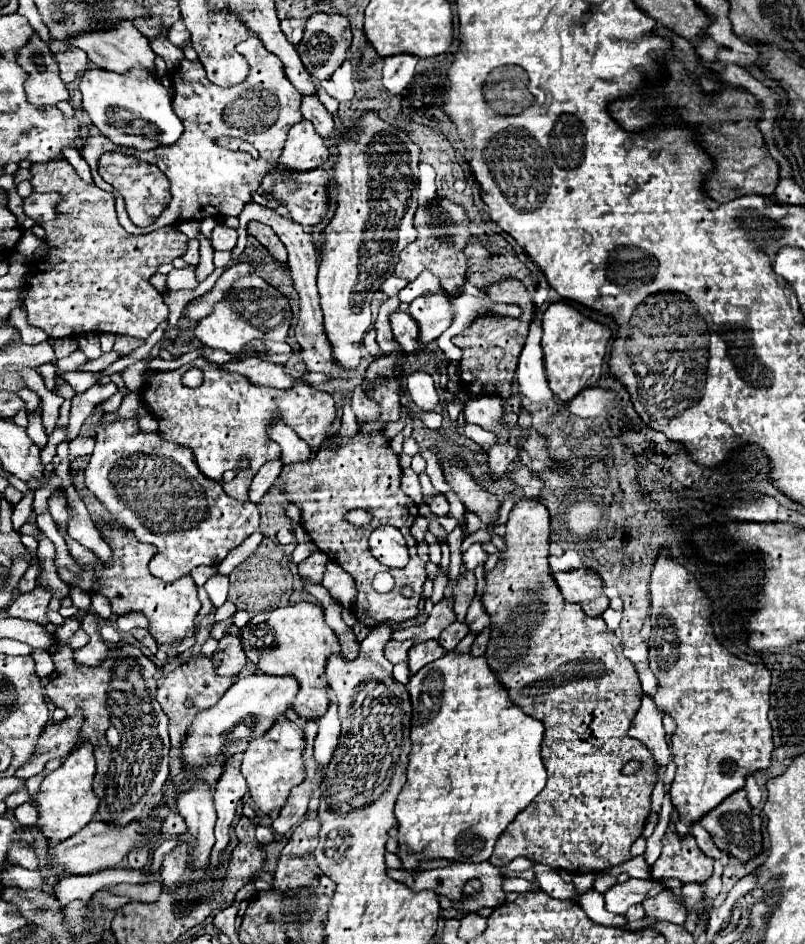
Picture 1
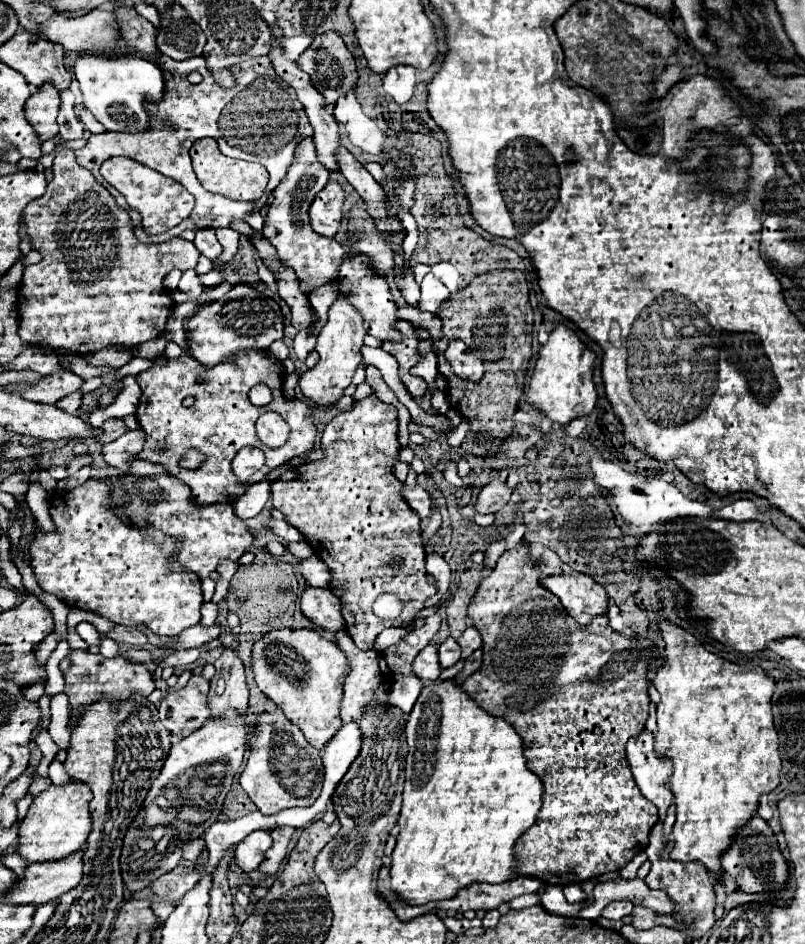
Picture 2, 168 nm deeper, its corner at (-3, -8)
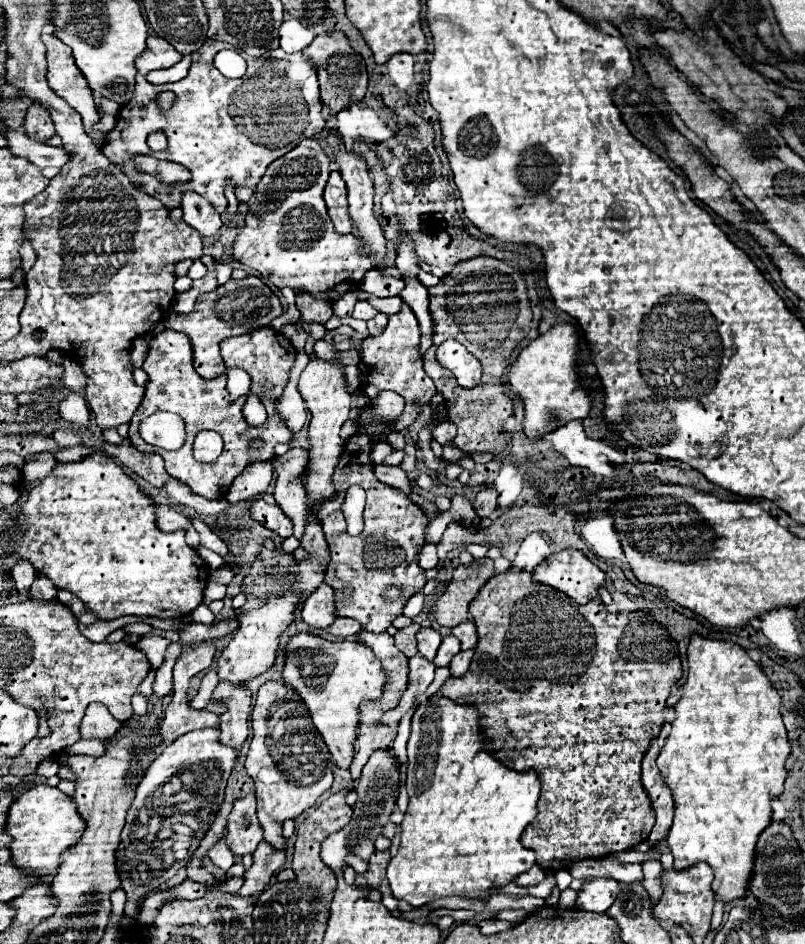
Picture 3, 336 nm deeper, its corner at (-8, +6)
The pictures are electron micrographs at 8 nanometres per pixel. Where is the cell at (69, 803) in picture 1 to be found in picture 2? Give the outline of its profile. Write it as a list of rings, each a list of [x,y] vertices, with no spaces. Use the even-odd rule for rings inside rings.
[[[69,780],[63,786],[51,784],[45,792],[41,792],[33,804],[29,806],[27,816],[19,824],[19,854],[27,862],[45,862],[45,860],[61,860],[75,850],[81,850],[85,838],[89,838],[89,830],[93,820],[89,818],[89,802],[93,792],[87,790],[83,782]]]

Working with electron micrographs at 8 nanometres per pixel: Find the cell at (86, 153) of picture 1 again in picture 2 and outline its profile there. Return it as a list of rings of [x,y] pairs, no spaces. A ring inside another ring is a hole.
[[[159,56],[157,58],[159,68],[163,70],[165,78],[165,98],[159,106],[149,106],[151,116],[151,128],[145,134],[115,134],[115,132],[103,132],[103,134],[91,134],[87,144],[79,150],[75,150],[77,162],[91,170],[95,178],[101,178],[99,166],[113,156],[127,156],[133,158],[163,176],[169,176],[177,180],[185,190],[189,190],[195,196],[195,208],[187,220],[183,220],[179,226],[165,234],[157,236],[147,236],[141,228],[141,218],[137,212],[127,208],[123,204],[123,210],[129,212],[133,220],[135,234],[141,242],[165,242],[175,236],[179,236],[183,230],[201,230],[201,228],[221,228],[229,226],[233,220],[245,220],[257,206],[263,206],[267,202],[267,196],[277,188],[281,178],[287,174],[287,168],[293,162],[293,150],[295,146],[305,138],[313,136],[313,128],[305,116],[305,110],[301,102],[295,96],[295,90],[281,80],[267,56],[251,56],[249,60],[231,66],[237,86],[231,90],[223,90],[213,82],[213,76],[205,64],[203,56],[191,58],[191,60],[173,60],[169,56]],[[197,70],[201,72],[203,80],[199,84],[191,84],[187,76]],[[203,136],[213,136],[219,142],[219,148],[225,156],[231,158],[241,158],[241,160],[251,160],[259,162],[267,168],[269,172],[269,184],[257,202],[237,202],[223,198],[219,194],[213,194],[201,186],[197,180],[191,160],[189,160],[189,150],[195,140]]]

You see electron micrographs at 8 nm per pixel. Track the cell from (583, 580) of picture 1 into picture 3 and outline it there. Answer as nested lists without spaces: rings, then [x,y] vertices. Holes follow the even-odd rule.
[[[568,548],[542,560],[534,572],[534,582],[548,584],[578,604],[598,598],[598,588],[604,584],[604,572],[590,562],[580,550]]]

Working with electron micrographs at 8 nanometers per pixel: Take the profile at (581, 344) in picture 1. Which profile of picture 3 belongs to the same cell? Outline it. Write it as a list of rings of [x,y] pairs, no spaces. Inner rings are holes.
[[[558,324],[546,334],[532,340],[510,366],[506,382],[510,390],[518,394],[524,402],[524,422],[522,430],[528,440],[540,440],[548,432],[564,426],[570,420],[582,420],[590,412],[590,396],[576,380],[576,362],[578,354],[578,332],[572,324]]]

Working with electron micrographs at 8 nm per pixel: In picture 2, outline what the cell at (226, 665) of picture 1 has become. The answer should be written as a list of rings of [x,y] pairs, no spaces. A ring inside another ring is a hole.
[[[225,648],[219,660],[215,662],[215,676],[211,680],[211,716],[221,716],[229,708],[245,712],[247,694],[249,692],[245,682],[245,666],[233,648]]]

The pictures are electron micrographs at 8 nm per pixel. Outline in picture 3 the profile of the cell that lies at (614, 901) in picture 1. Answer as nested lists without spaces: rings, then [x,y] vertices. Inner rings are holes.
[[[588,878],[578,890],[576,906],[588,912],[606,912],[620,892],[620,884],[610,878]]]

